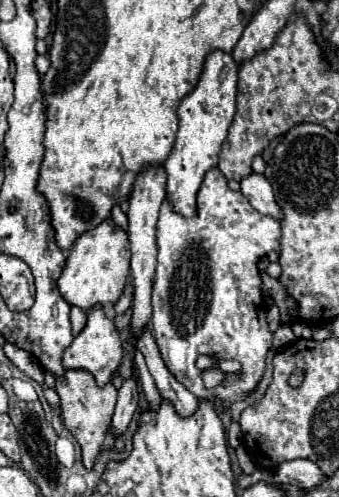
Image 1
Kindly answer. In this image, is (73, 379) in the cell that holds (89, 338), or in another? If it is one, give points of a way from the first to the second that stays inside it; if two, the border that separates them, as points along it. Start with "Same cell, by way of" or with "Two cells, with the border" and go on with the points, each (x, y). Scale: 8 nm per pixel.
Two cells, with the border (66, 369), (87, 370), (87, 372), (93, 374), (93, 376), (95, 377), (95, 382), (97, 382), (99, 386), (104, 386), (105, 384), (112, 383)

